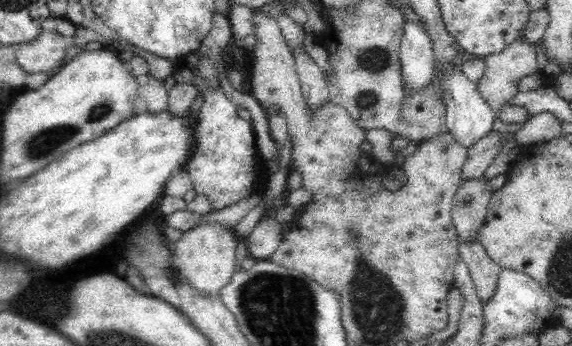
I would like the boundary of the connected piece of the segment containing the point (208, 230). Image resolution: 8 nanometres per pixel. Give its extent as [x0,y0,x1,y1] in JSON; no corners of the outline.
[175,223,239,299]

